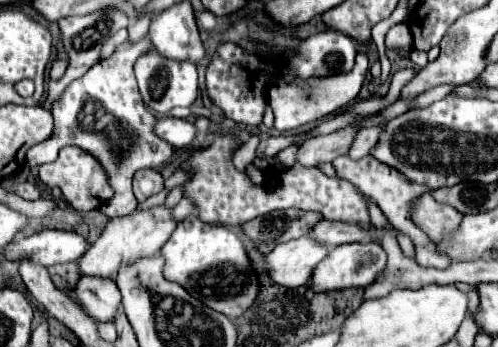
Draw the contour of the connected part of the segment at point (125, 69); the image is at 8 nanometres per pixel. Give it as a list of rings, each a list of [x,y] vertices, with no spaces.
[[[143,37],[139,41],[125,41],[115,49],[115,53],[111,57],[101,59],[83,77],[75,79],[63,91],[63,95],[59,99],[55,99],[53,105],[51,105],[51,113],[53,113],[53,119],[55,119],[53,135],[47,141],[37,143],[35,147],[29,149],[29,167],[41,167],[45,163],[55,161],[57,153],[67,145],[75,145],[75,147],[87,151],[89,155],[93,155],[101,163],[101,167],[105,169],[105,173],[109,177],[109,185],[113,187],[113,197],[107,203],[103,203],[101,209],[99,209],[107,217],[121,217],[121,215],[133,213],[137,209],[137,199],[133,197],[133,191],[131,191],[131,179],[133,179],[135,171],[143,169],[143,167],[161,169],[165,163],[169,163],[169,159],[175,153],[173,145],[169,145],[165,139],[157,137],[155,115],[149,113],[149,109],[145,107],[141,93],[139,93],[139,87],[137,87],[137,81],[135,81],[133,67],[137,63],[137,59],[147,55],[149,51],[151,51],[151,41],[147,37]]]

